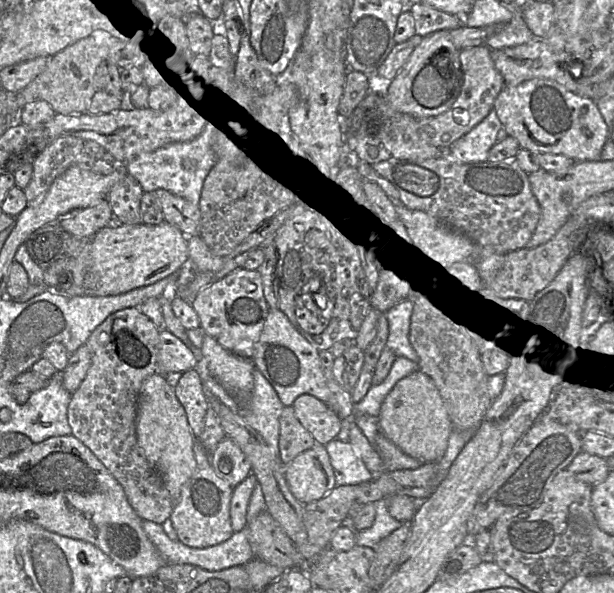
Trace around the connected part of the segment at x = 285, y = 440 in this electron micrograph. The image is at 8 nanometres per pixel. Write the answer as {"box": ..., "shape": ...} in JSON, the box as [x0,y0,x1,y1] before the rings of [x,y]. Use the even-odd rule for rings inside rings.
{"box":[279,406,316,466],"shape":[[[284,406],[279,417],[279,452],[284,466],[316,444],[313,436],[295,417],[292,406]]]}

